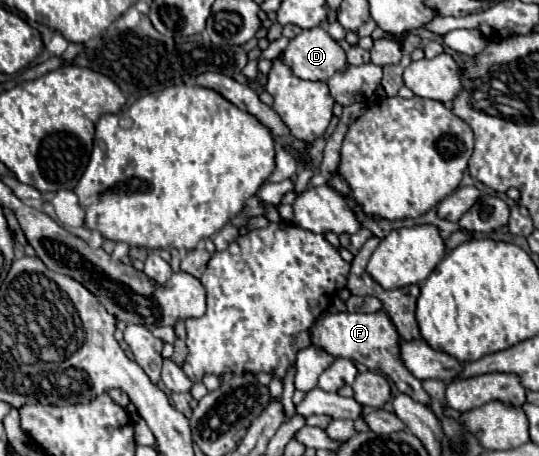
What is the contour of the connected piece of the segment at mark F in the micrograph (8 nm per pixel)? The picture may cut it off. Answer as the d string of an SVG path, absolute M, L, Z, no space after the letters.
M376 311L376 313L324 313L312 325L310 337L312 337L312 345L322 347L330 355L346 357L346 359L352 359L352 361L368 367L370 371L384 373L392 383L396 383L398 391L412 395L412 399L416 399L424 405L430 403L430 397L422 389L420 381L404 367L404 361L400 359L400 345L398 345L400 337L398 337L394 323L388 319L388 315L384 311Z

